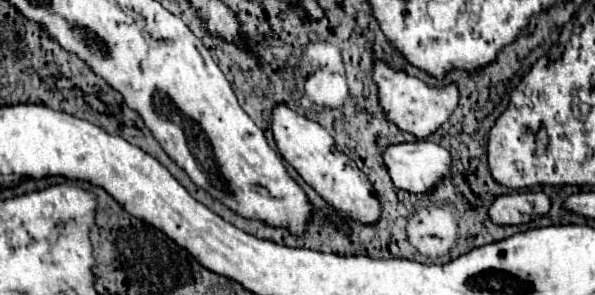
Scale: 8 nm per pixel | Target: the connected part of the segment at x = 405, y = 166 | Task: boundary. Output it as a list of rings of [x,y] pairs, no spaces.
[[[414,141],[414,143],[400,143],[390,145],[384,153],[384,163],[390,171],[390,177],[398,189],[410,193],[432,193],[436,185],[450,175],[450,161],[452,155],[442,145],[430,141]]]

